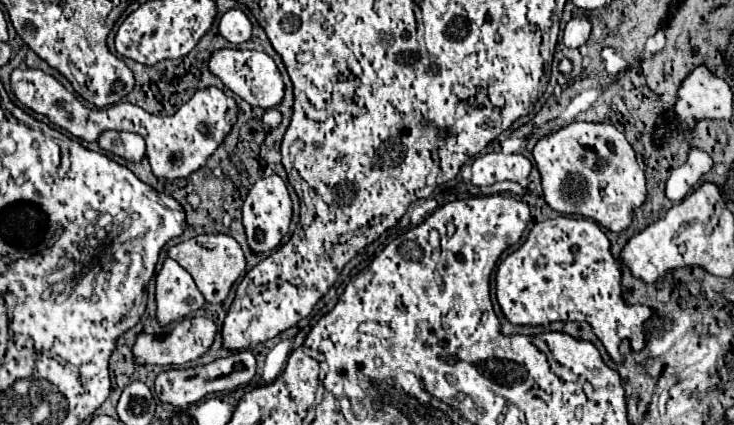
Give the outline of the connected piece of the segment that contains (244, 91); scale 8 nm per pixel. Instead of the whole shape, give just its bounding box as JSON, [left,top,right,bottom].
[207,49,283,109]

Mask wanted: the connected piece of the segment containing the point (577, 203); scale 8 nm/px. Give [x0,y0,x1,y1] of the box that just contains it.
[533,123,645,231]

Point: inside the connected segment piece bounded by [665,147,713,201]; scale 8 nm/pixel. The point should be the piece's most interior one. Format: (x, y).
(683, 179)

